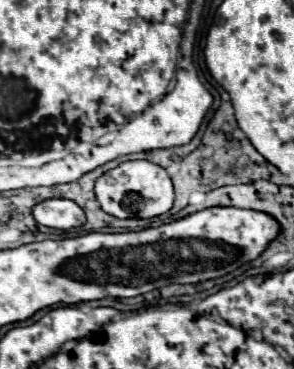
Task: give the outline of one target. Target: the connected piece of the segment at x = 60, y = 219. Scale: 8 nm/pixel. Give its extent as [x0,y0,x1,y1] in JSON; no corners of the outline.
[33,199,85,229]

